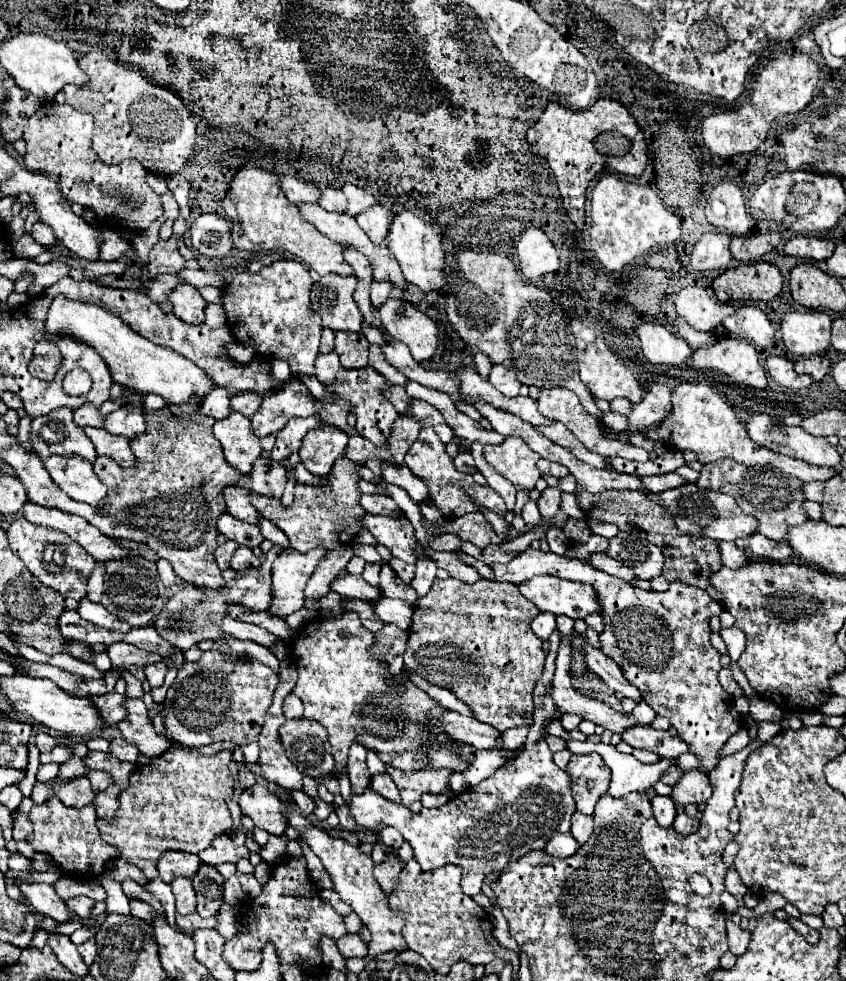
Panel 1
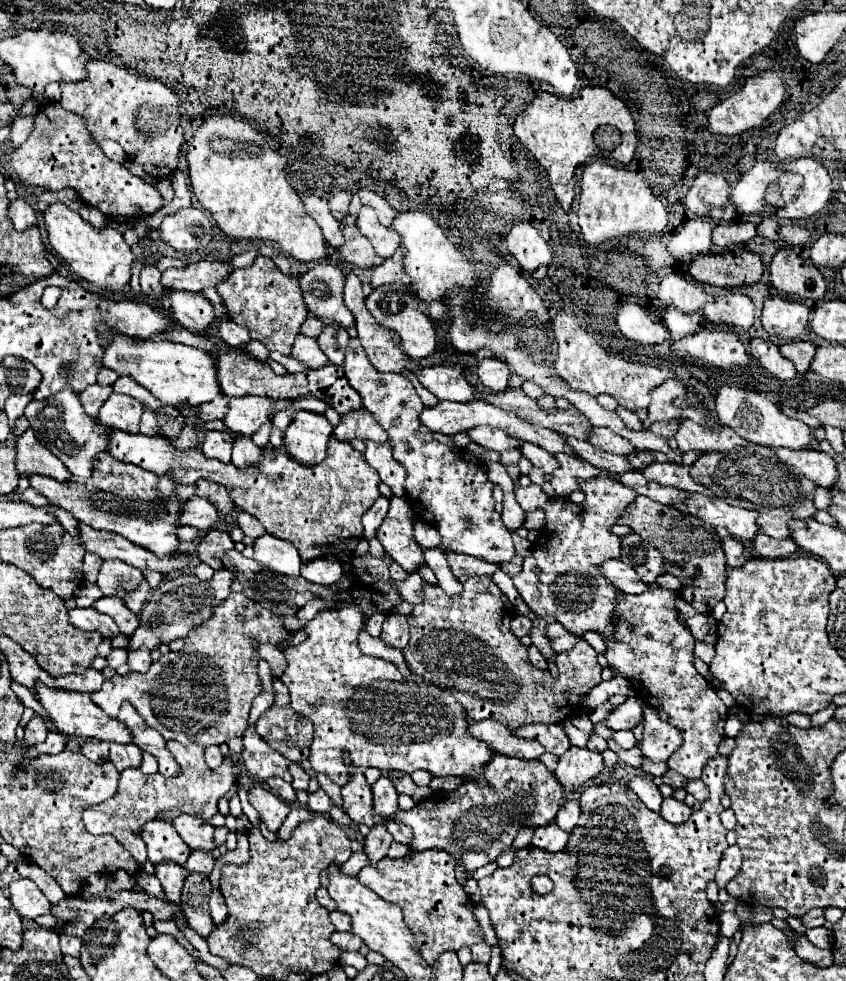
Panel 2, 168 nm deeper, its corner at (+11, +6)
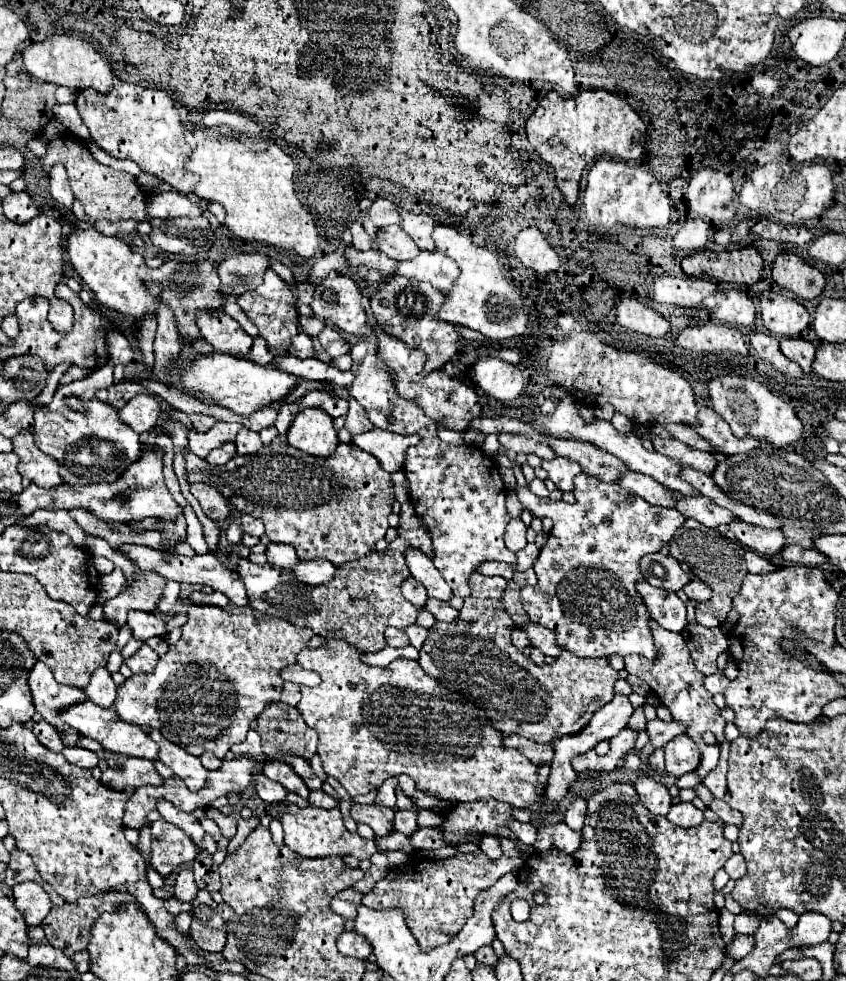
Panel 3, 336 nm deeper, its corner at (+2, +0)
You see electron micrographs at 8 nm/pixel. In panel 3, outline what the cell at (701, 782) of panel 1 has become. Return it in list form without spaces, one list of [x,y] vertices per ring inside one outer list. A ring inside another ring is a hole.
[[[713,800],[711,810],[713,810],[725,824],[735,824],[735,826],[741,826],[741,824],[743,824],[741,812],[733,810],[725,800]]]

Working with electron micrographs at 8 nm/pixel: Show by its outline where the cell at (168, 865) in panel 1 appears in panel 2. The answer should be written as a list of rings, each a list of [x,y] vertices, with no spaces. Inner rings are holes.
[[[150,820],[144,826],[142,838],[148,848],[148,860],[152,864],[160,864],[164,860],[172,860],[180,866],[186,864],[190,856],[188,844],[180,838],[180,834],[166,820]]]

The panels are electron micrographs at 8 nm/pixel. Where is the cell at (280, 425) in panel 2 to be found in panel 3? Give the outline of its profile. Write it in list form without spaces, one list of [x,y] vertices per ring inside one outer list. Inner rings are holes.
[[[313,390],[313,392],[305,394],[305,398],[299,400],[297,408],[299,410],[305,410],[305,408],[321,408],[331,418],[337,418],[337,416],[345,416],[347,414],[347,400],[341,398],[341,396],[335,396],[335,394],[327,392],[327,390]]]

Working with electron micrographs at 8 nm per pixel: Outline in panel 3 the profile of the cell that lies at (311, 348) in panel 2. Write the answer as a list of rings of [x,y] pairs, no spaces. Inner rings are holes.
[[[297,334],[297,338],[293,338],[291,346],[289,346],[289,356],[295,358],[315,358],[313,352],[313,340],[307,334]]]

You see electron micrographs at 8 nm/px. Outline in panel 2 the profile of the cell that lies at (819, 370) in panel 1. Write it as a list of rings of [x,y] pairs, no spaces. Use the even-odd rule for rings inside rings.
[[[788,342],[780,346],[780,352],[796,366],[798,374],[806,374],[810,370],[812,356],[816,354],[816,346],[812,342]]]

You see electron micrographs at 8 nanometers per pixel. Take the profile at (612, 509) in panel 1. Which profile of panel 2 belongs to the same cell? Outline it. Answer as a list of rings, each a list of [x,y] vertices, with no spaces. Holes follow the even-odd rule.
[[[636,496],[632,504],[628,504],[628,512],[620,516],[618,524],[632,528],[644,540],[648,540],[656,550],[660,550],[664,558],[664,570],[680,578],[686,586],[692,586],[694,610],[702,614],[710,614],[712,608],[724,598],[724,570],[726,558],[722,552],[722,544],[712,526],[704,524],[700,518],[684,514],[672,506],[656,504],[644,496]]]

